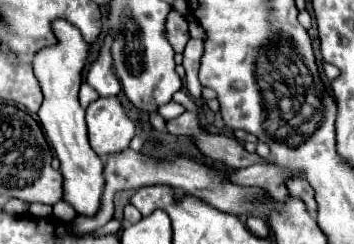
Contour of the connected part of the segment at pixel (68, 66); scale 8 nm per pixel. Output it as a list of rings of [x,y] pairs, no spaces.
[[[57,20],[53,24],[53,32],[59,44],[43,48],[33,56],[33,70],[43,90],[43,104],[39,110],[41,128],[51,142],[55,156],[61,162],[61,176],[63,176],[63,202],[73,206],[79,216],[95,216],[101,208],[103,196],[103,162],[93,152],[87,140],[87,124],[85,124],[85,110],[77,100],[77,92],[81,86],[81,70],[85,66],[85,58],[89,46],[81,38],[81,32],[73,28],[73,24],[65,20]]]

